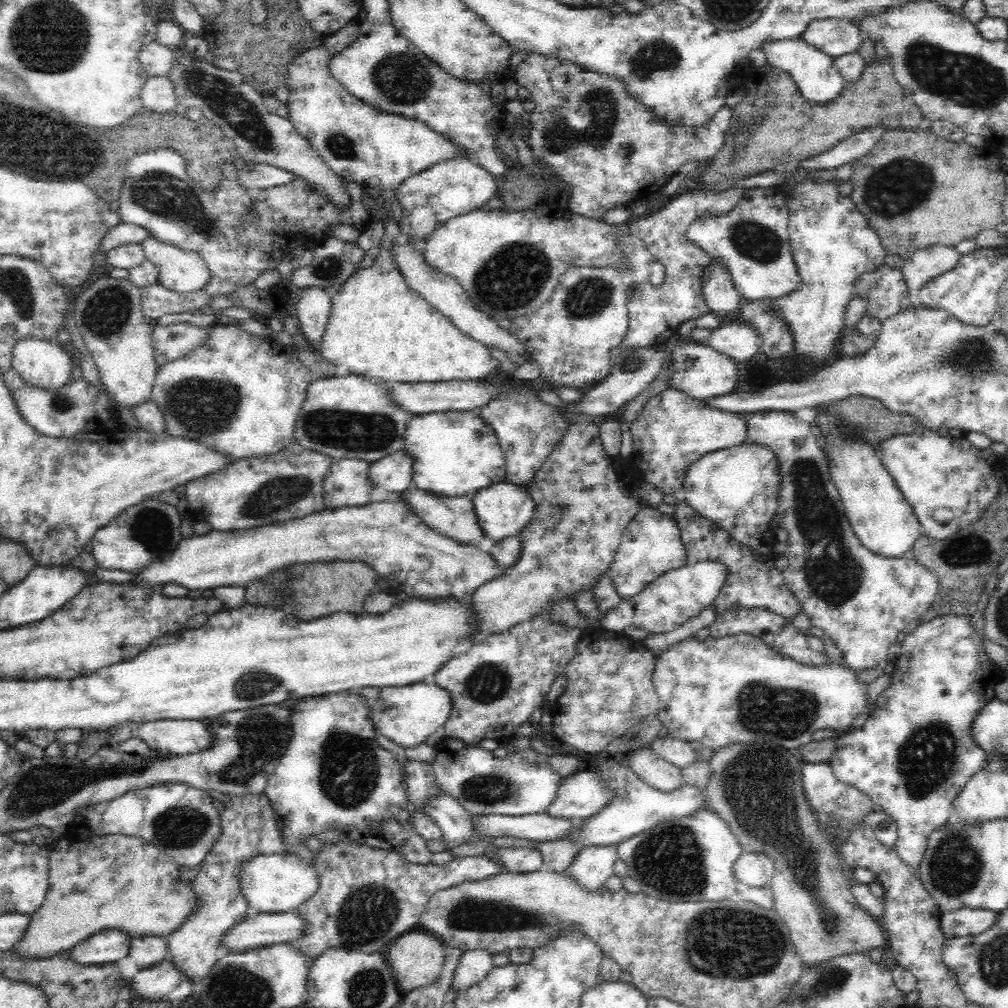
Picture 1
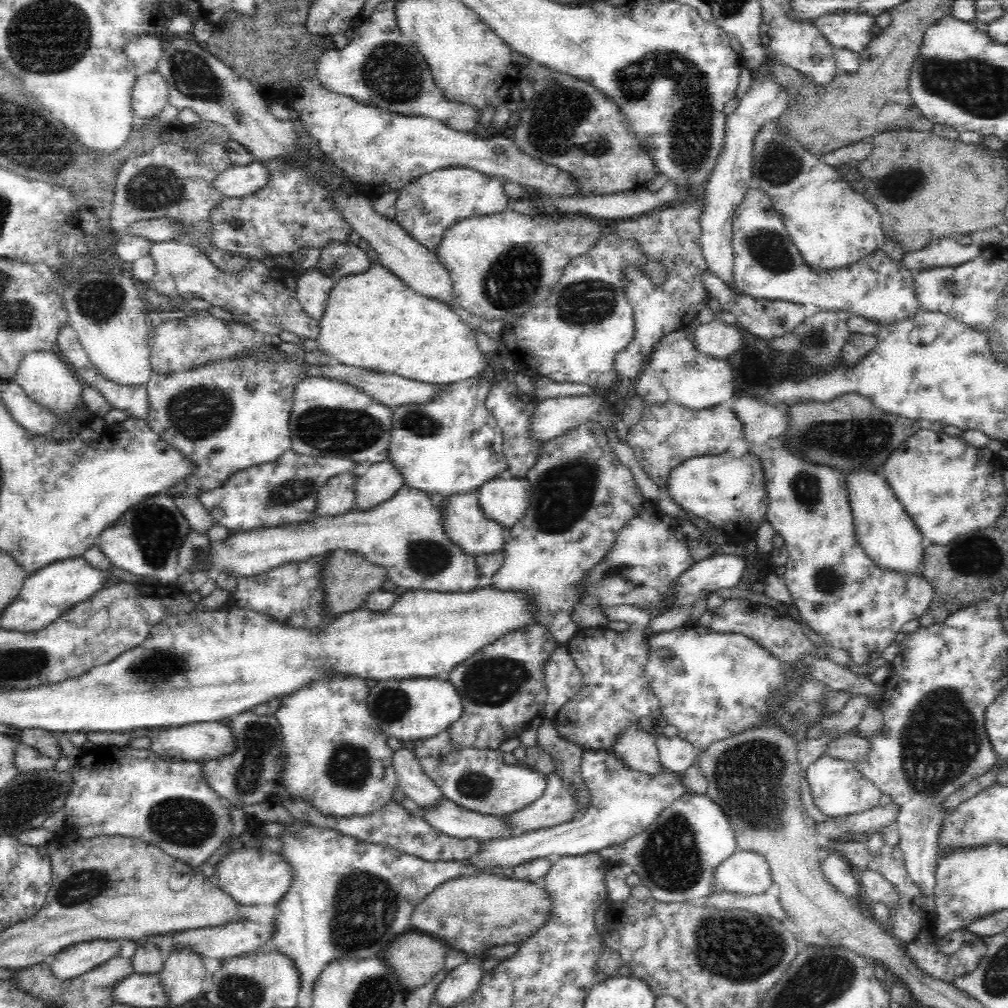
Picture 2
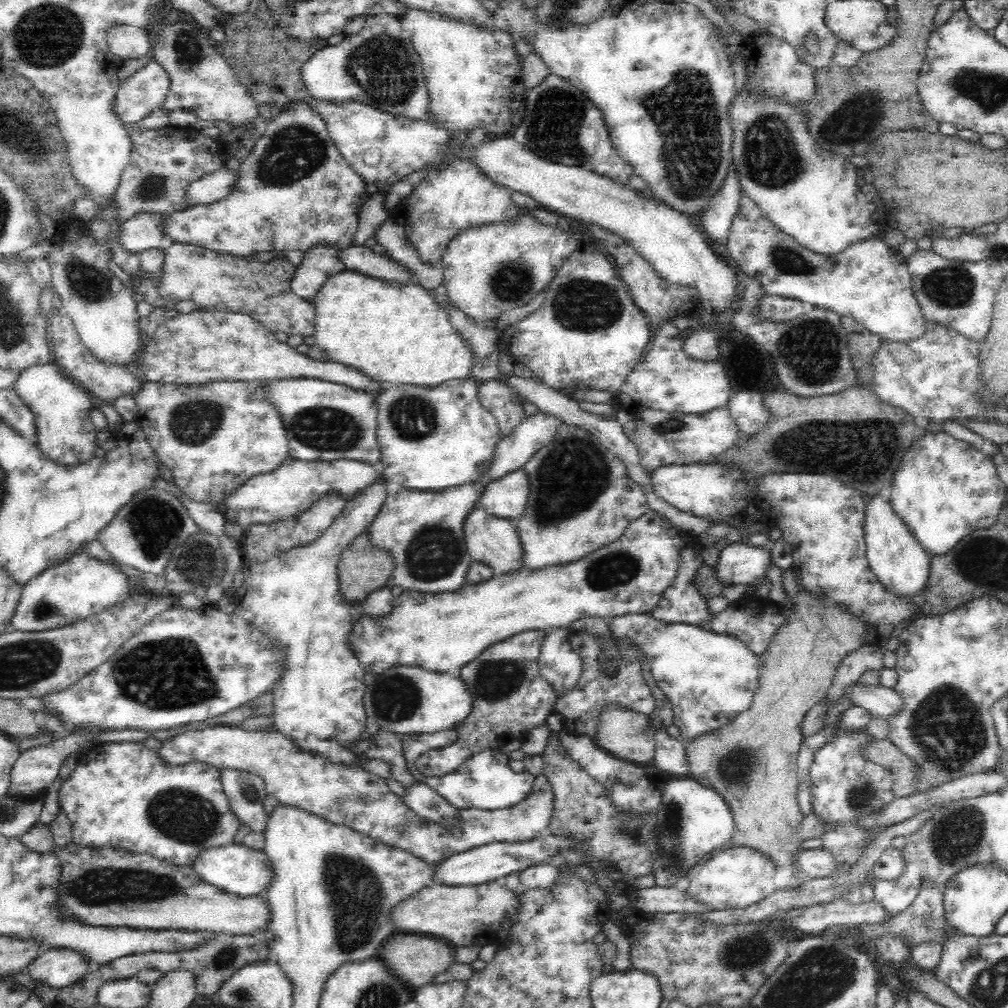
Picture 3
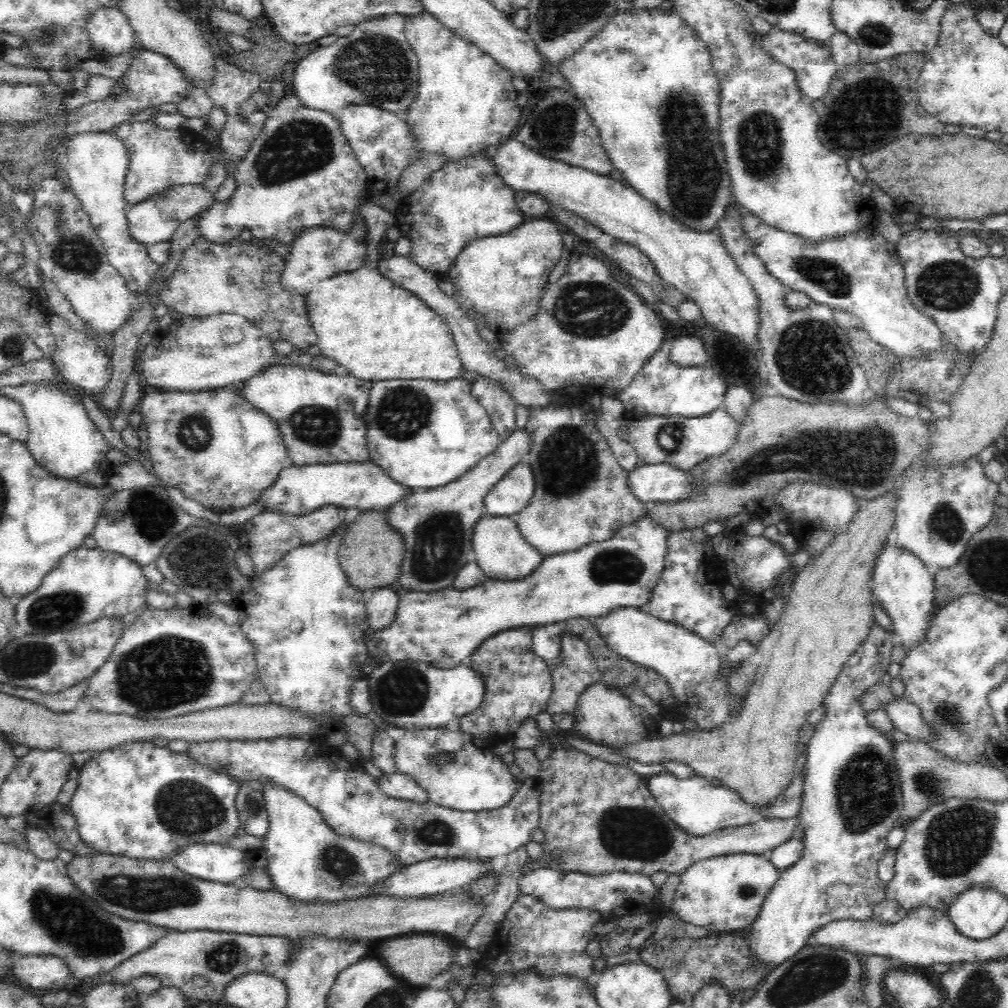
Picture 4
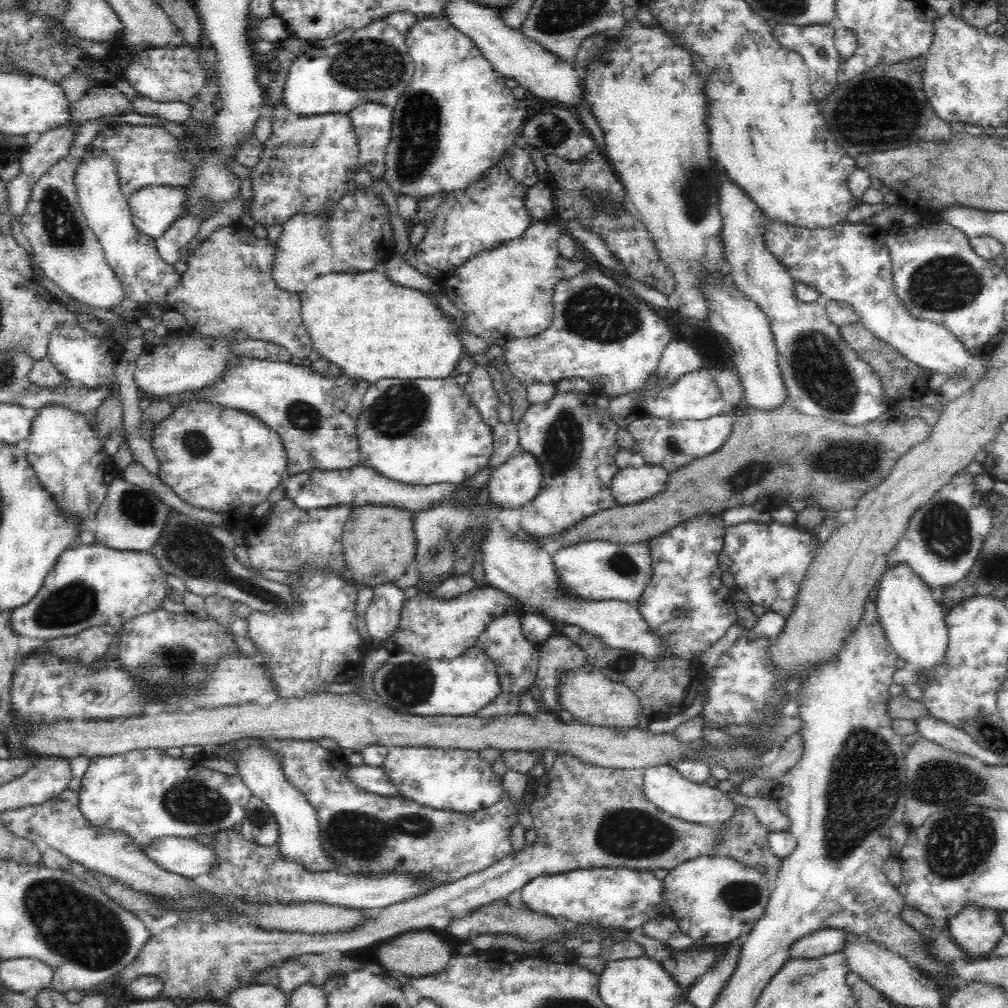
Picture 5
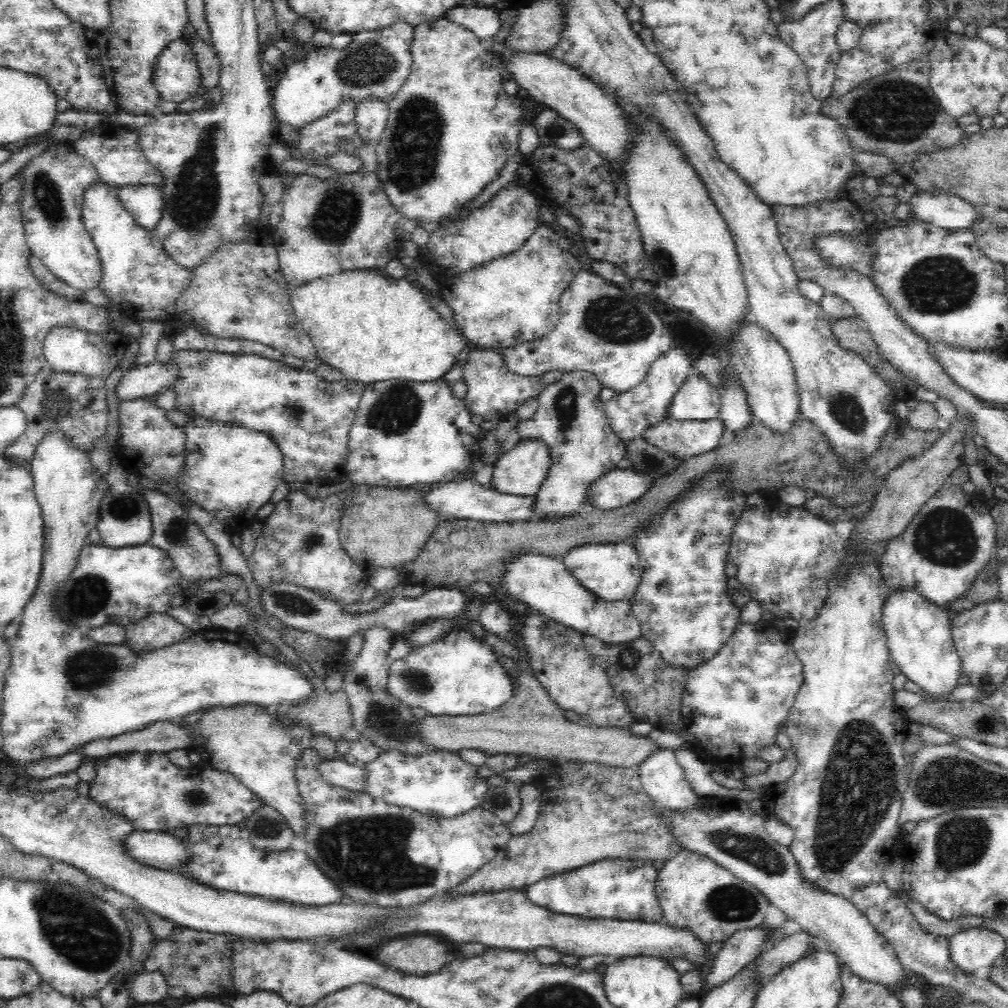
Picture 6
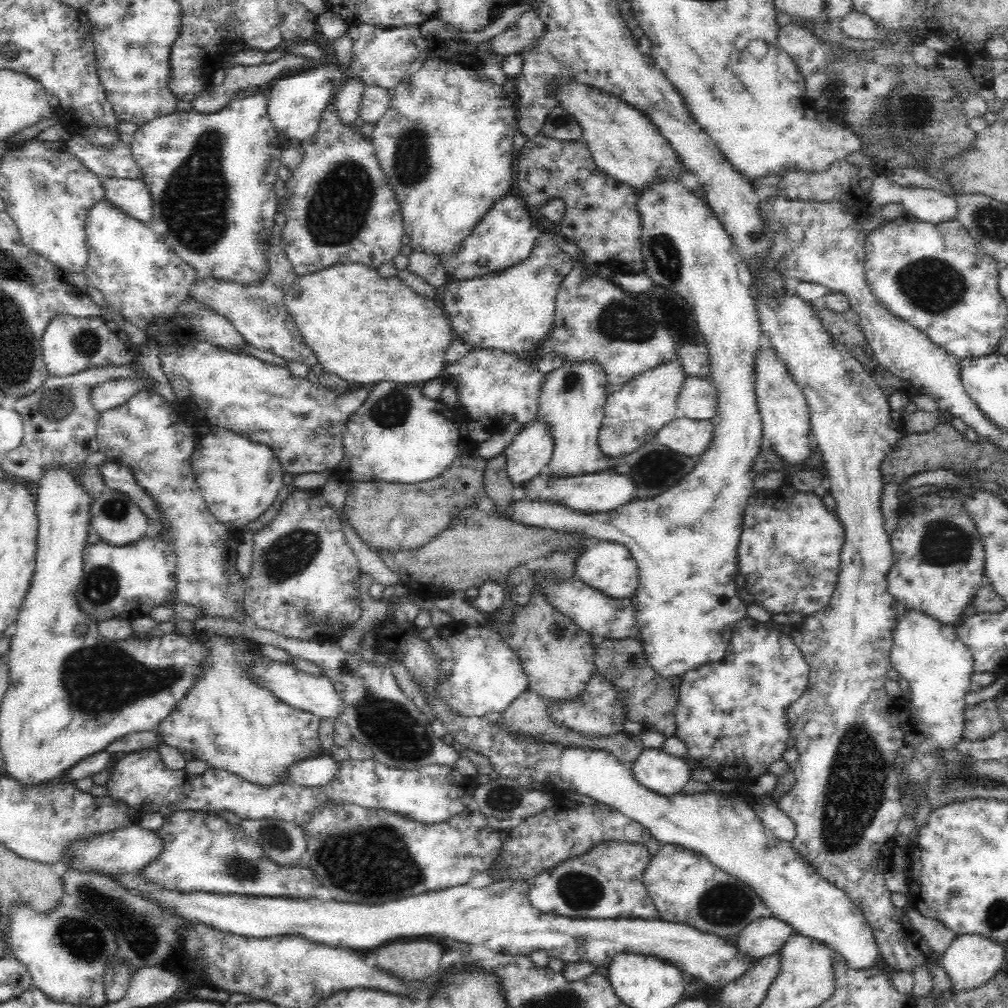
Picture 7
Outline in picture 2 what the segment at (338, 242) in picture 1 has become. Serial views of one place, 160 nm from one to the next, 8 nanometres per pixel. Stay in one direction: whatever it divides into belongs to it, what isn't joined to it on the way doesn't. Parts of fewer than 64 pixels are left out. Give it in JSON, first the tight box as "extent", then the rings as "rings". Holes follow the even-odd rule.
{"extent":[317,242,371,282],"rings":[[[349,242],[328,244],[322,250],[317,265],[320,265],[336,282],[342,276],[366,272],[371,264],[367,252]]]}

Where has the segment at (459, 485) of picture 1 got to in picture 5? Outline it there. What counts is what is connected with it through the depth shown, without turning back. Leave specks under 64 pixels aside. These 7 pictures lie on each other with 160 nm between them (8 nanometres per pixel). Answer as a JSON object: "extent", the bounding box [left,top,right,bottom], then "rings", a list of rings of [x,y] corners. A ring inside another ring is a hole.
{"extent":[356,376,492,487],"rings":[[[454,376],[445,379],[388,379],[377,380],[369,383],[363,396],[363,408],[356,422],[357,440],[359,445],[359,464],[365,468],[372,468],[381,476],[394,480],[400,484],[416,485],[428,487],[432,484],[453,483],[461,484],[468,479],[473,479],[482,472],[488,464],[488,458],[492,453],[492,430],[489,425],[484,424],[478,410],[468,398],[467,392],[460,388]]]}

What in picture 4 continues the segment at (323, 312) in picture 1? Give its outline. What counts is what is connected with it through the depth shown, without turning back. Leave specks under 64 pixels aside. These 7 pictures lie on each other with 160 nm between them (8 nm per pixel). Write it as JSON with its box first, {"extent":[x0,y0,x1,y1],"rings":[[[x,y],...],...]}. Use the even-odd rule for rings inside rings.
{"extent":[280,212,368,296],"rings":[[[359,212],[352,214],[352,226],[348,232],[338,228],[314,227],[304,228],[290,244],[280,276],[280,286],[295,296],[306,296],[320,280],[344,272],[354,272],[366,262],[368,248],[368,227]]]}

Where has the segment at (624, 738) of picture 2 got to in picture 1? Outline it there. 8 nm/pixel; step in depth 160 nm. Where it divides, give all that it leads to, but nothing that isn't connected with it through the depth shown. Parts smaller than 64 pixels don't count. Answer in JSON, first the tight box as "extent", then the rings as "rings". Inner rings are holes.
{"extent":[625,746,682,792],"rings":[[[643,746],[628,750],[625,762],[640,780],[662,792],[670,792],[682,784],[680,769],[658,756],[651,748]]]}

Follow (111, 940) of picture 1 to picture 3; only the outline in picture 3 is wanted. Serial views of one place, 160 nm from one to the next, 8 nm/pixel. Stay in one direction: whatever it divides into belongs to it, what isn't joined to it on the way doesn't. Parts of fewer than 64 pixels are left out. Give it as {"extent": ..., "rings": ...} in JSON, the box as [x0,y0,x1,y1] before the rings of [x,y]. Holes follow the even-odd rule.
{"extent":[24,949,89,989],"rings":[[[44,949],[24,971],[37,984],[65,989],[78,982],[89,970],[88,962],[78,952]]]}

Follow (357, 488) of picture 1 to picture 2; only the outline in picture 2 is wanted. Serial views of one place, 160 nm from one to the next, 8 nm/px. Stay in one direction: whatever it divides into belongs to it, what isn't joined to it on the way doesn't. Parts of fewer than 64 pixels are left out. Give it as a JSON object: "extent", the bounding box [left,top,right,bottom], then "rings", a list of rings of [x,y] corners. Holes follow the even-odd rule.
{"extent":[312,474,357,518],"rings":[[[351,474],[334,476],[328,484],[317,492],[316,506],[312,510],[313,518],[335,517],[353,510],[357,479]]]}

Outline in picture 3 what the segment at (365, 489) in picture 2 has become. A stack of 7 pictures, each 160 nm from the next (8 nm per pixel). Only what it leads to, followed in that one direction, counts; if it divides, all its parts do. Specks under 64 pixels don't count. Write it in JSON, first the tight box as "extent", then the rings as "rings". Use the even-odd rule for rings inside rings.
{"extent":[230,479,388,764],"rings":[[[382,479],[349,500],[342,514],[313,544],[288,550],[262,564],[245,560],[241,566],[242,584],[230,594],[231,602],[236,606],[236,616],[266,636],[270,647],[280,653],[280,661],[284,663],[279,680],[270,689],[274,708],[270,716],[272,728],[289,736],[302,750],[319,752],[336,764],[364,764],[364,759],[346,749],[346,744],[365,737],[368,721],[363,701],[367,697],[366,672],[351,646],[350,635],[355,622],[362,618],[365,610],[362,604],[348,602],[340,592],[337,566],[342,552],[374,522],[388,495],[386,486]]]}

